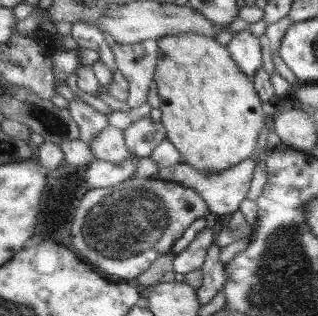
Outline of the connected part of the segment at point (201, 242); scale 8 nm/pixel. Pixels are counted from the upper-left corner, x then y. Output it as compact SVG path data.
M212 227L204 228L182 252L175 255L172 271L176 274L188 274L190 271L201 269L207 257L208 248L214 241Z

